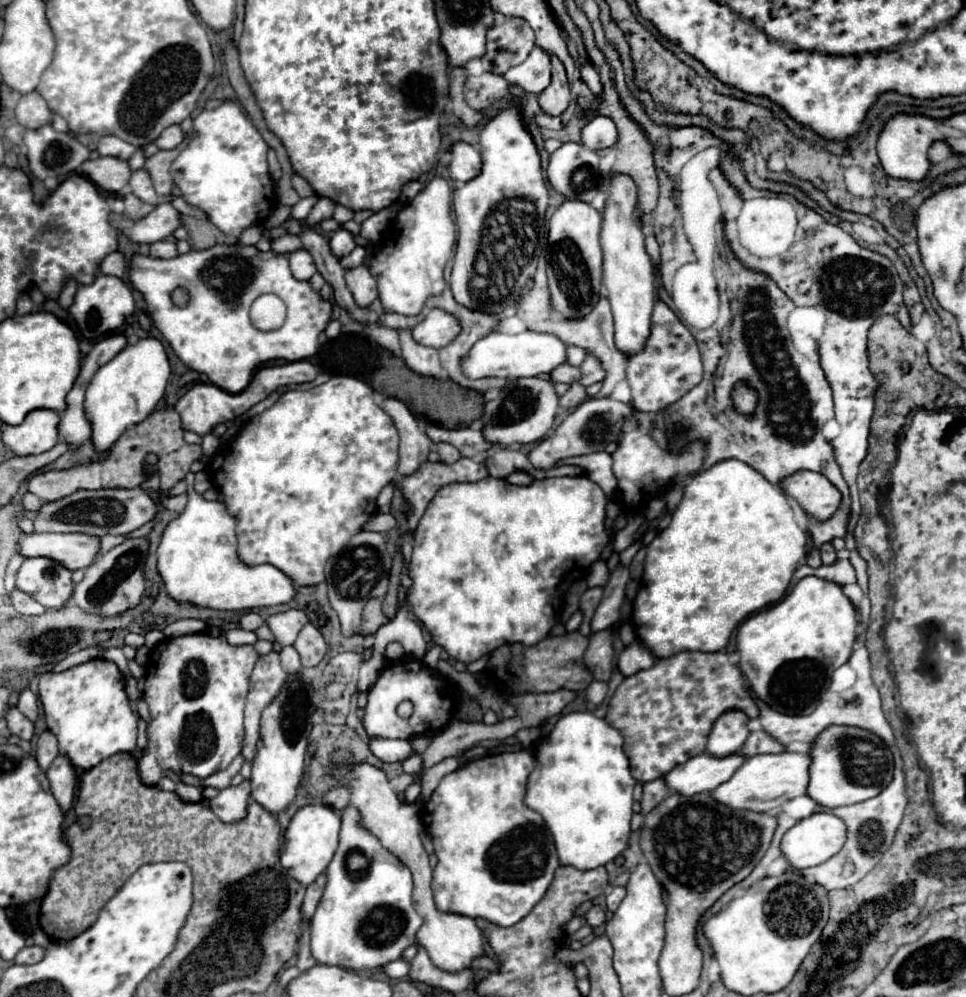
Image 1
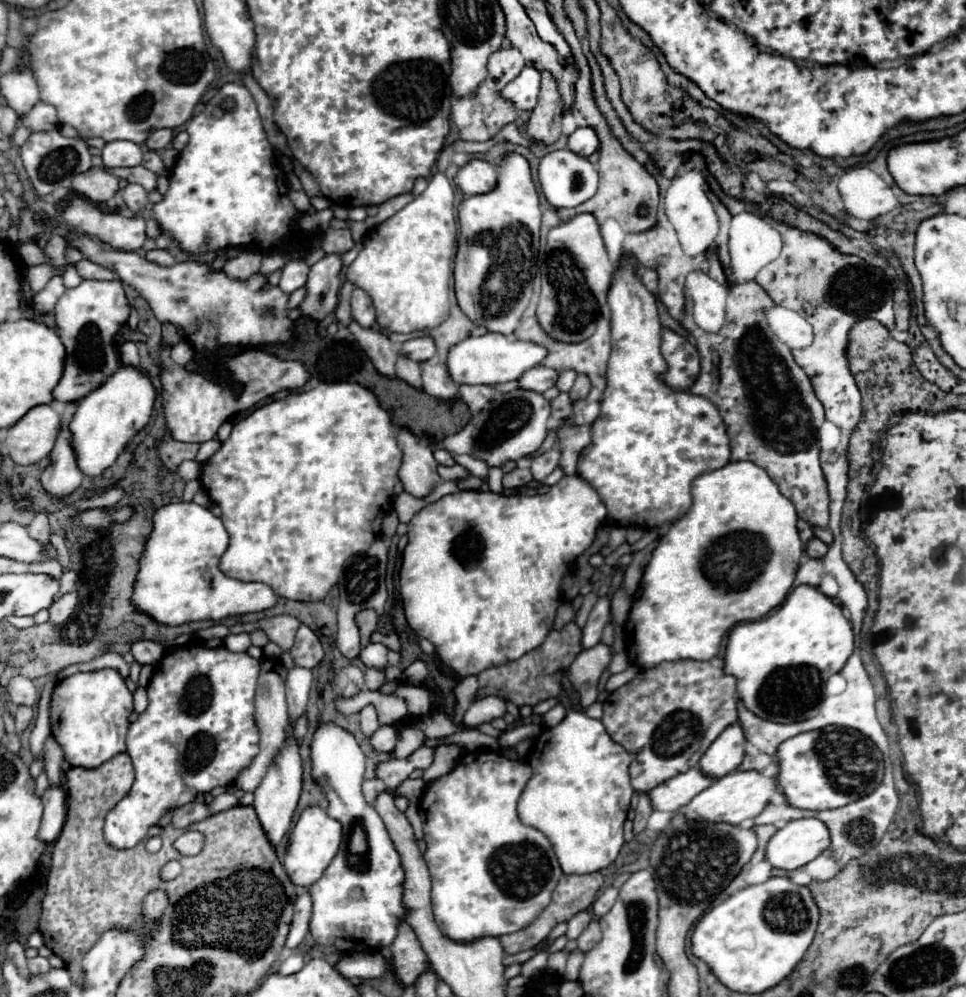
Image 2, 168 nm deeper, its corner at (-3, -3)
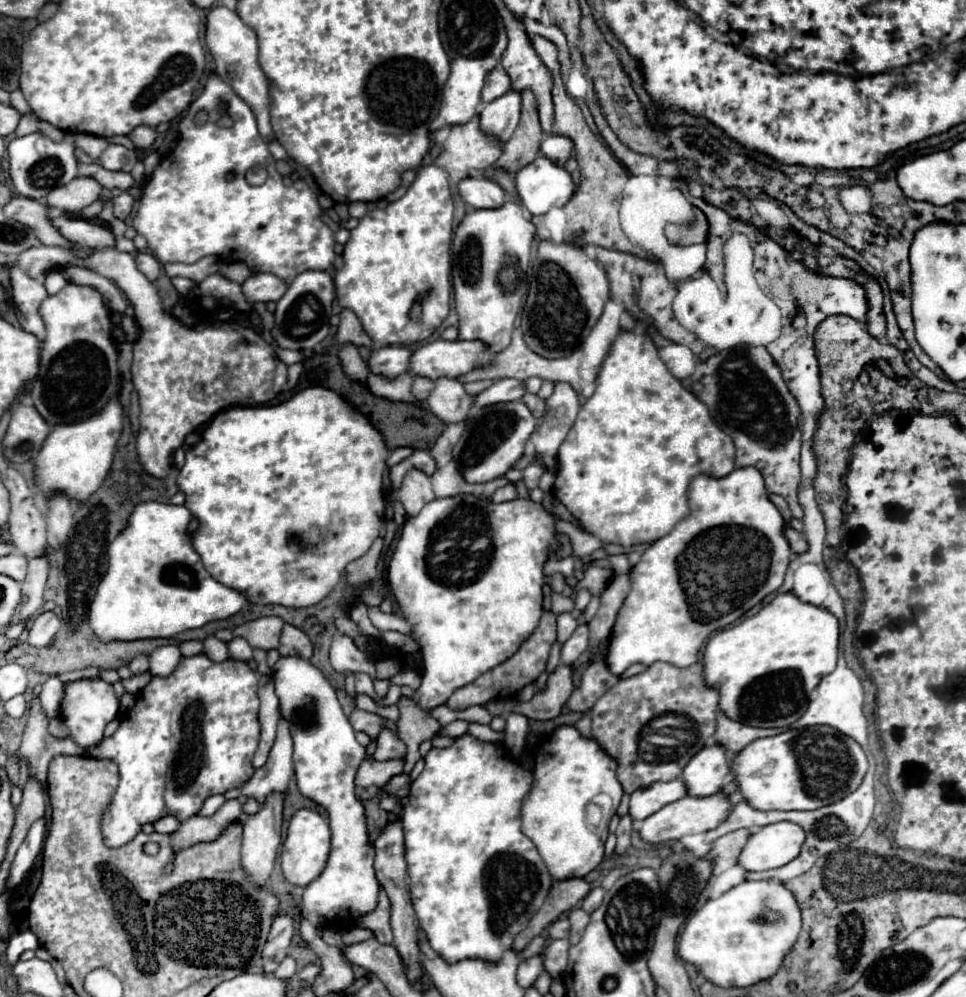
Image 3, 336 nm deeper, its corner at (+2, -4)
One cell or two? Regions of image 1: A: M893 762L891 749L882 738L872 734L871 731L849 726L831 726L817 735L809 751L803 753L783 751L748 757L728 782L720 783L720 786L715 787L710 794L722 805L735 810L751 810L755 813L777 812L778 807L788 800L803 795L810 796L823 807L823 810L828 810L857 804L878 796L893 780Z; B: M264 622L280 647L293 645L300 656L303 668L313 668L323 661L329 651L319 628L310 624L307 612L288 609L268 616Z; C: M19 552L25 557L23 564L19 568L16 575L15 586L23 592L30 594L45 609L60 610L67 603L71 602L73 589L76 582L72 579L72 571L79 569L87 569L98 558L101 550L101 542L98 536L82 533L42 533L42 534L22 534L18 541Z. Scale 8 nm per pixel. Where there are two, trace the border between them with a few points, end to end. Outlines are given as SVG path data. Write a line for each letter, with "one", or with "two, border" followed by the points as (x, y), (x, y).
A: two, border (808, 751), (811, 760), (808, 768), (807, 794)
B: two, border (309, 623), (298, 632), (293, 644)
C: two, border (25, 557), (50, 557), (72, 570)

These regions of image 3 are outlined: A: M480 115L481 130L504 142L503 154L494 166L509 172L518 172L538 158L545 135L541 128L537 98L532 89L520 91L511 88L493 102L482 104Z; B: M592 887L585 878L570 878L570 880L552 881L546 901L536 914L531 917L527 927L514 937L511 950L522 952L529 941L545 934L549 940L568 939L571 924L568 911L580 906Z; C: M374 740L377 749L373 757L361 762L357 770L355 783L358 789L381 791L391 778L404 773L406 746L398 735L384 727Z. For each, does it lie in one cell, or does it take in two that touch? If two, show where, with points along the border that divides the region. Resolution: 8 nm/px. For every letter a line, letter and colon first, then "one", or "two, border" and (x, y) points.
A: two, border (522, 91), (520, 118), (506, 143)
B: two, border (566, 914), (561, 914), (555, 919), (547, 927), (546, 932)
C: two, border (372, 757), (379, 760), (394, 757), (403, 758)

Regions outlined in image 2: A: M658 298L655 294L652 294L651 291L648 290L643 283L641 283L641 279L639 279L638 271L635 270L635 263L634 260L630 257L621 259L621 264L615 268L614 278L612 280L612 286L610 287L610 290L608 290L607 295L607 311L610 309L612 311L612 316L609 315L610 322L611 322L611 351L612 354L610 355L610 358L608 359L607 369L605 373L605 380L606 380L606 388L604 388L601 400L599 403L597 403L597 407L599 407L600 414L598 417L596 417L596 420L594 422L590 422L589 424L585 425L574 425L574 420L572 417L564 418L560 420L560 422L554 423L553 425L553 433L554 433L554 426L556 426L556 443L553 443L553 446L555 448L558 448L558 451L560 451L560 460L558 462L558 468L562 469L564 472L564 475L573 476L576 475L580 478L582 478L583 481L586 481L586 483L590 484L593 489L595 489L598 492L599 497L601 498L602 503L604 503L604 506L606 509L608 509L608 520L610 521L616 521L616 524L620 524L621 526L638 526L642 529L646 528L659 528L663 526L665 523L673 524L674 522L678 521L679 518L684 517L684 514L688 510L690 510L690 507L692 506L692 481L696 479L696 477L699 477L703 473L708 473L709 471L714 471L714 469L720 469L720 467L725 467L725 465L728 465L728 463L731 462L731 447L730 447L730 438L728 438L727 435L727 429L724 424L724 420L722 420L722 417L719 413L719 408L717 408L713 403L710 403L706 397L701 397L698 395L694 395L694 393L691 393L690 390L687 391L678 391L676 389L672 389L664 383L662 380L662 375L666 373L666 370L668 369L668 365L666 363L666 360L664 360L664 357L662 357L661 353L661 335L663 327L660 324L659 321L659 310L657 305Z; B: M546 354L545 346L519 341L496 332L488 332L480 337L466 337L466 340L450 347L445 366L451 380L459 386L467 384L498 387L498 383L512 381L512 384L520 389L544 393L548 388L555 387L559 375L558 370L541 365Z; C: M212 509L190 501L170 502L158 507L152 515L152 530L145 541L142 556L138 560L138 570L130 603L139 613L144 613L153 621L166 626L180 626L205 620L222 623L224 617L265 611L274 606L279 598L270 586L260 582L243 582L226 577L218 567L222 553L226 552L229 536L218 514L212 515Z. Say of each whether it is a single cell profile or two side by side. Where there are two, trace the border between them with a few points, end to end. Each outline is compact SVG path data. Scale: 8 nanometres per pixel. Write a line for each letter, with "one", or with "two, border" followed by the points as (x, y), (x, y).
A: two, border (590, 423), (588, 426), (590, 442), (578, 454), (575, 468), (576, 474)
B: two, border (540, 365), (537, 364), (528, 368), (516, 380), (515, 384)
C: one

